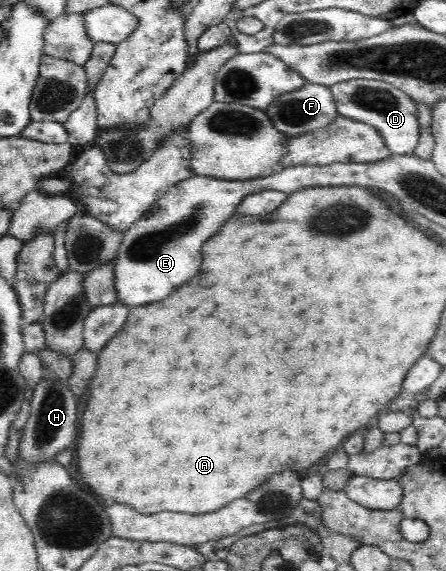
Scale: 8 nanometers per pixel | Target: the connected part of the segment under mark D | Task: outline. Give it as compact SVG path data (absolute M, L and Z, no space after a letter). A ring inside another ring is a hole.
M350 79L328 87L339 116L364 123L375 128L383 138L391 154L396 156L414 155L419 139L419 124L416 116L415 101L401 89L389 83L370 79Z

